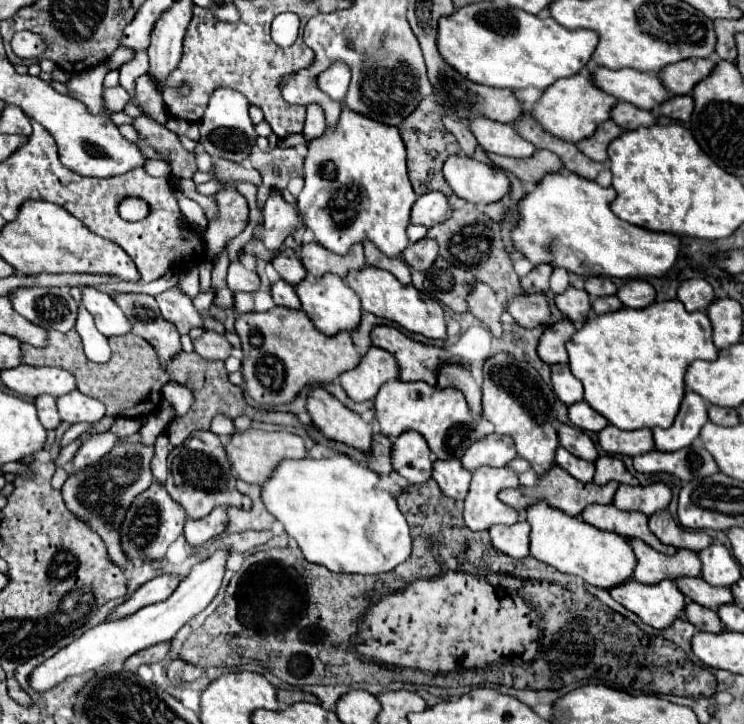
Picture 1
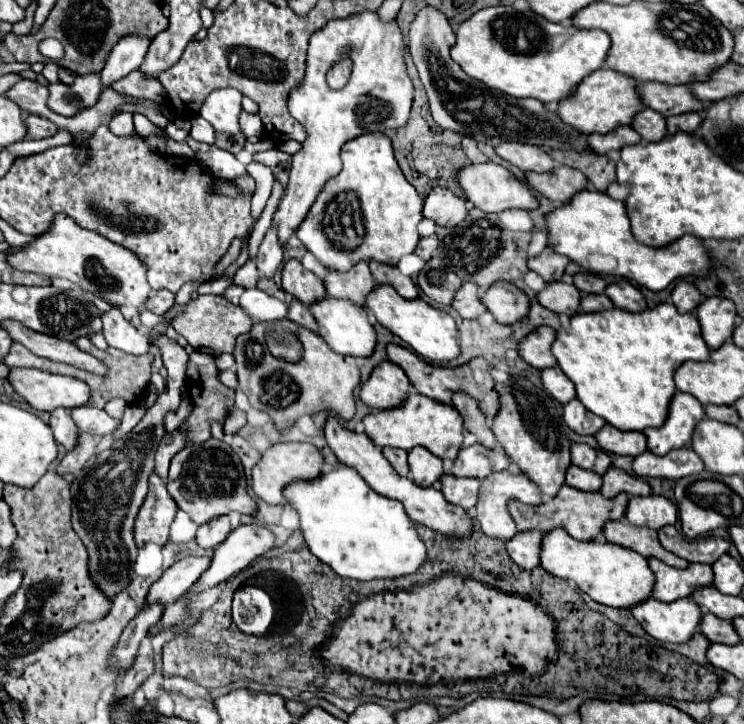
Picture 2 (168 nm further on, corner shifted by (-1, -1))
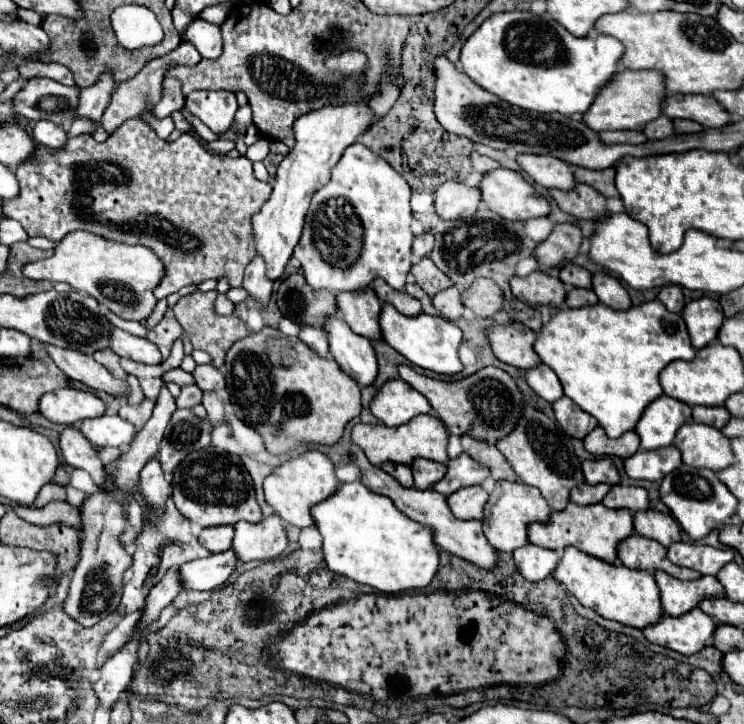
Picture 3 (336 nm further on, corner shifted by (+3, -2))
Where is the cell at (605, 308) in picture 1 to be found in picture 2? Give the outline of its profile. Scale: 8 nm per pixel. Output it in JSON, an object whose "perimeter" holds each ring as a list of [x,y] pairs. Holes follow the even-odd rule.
{"perimeter":[[[588,294],[582,298],[580,308],[584,312],[602,312],[602,310],[612,310],[614,304],[606,294]]]}

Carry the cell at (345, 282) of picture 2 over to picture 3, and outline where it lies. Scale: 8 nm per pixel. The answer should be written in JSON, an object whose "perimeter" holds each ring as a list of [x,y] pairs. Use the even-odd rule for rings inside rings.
{"perimeter":[[[370,287],[360,293],[342,293],[336,299],[344,321],[356,335],[362,335],[370,341],[382,341],[378,323],[382,303]]]}

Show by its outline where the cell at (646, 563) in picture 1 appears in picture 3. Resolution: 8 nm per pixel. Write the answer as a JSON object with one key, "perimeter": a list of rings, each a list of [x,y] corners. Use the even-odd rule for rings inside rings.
{"perimeter":[[[656,571],[654,579],[660,587],[664,613],[670,617],[680,617],[692,611],[702,599],[726,597],[720,581],[710,575],[700,577],[696,581],[680,581],[680,579],[666,575],[664,571]]]}

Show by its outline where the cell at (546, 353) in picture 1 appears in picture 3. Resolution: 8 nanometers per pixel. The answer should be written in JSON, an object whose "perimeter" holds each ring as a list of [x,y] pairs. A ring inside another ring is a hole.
{"perimeter":[[[506,323],[492,325],[486,329],[486,337],[490,341],[490,349],[506,365],[518,369],[532,369],[540,363],[538,355],[532,349],[536,341],[536,333],[522,323]]]}

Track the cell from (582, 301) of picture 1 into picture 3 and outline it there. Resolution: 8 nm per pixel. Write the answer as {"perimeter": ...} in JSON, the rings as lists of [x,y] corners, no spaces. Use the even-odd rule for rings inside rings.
{"perimeter":[[[534,271],[528,277],[518,277],[514,275],[510,279],[510,287],[516,299],[538,307],[538,305],[548,305],[558,309],[564,303],[566,297],[566,287],[560,283],[558,277],[546,275],[542,271]]]}

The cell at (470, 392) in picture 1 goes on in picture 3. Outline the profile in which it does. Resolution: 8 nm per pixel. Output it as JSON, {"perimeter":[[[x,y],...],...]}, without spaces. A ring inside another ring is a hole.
{"perimeter":[[[462,435],[460,439],[462,439],[464,453],[470,455],[472,459],[476,459],[478,463],[484,463],[484,465],[490,469],[490,477],[492,477],[494,481],[500,481],[500,479],[516,481],[512,467],[508,465],[508,461],[504,459],[504,455],[502,455],[494,445],[488,445],[488,443],[484,443],[484,441],[472,439],[472,437],[468,437],[468,435]]]}

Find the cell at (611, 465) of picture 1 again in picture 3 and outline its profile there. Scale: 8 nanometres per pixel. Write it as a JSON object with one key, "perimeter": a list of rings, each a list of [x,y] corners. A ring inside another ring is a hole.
{"perimeter":[[[614,485],[610,493],[602,501],[608,509],[632,509],[646,511],[648,509],[648,493],[642,487],[626,487]]]}

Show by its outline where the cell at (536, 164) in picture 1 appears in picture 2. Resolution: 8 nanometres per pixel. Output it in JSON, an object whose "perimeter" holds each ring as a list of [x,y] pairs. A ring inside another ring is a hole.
{"perimeter":[[[558,166],[544,174],[528,174],[528,184],[552,202],[568,202],[576,192],[588,186],[586,176],[570,166]]]}

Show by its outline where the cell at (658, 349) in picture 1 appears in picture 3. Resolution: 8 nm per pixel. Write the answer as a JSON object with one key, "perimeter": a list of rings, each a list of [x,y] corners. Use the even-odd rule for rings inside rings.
{"perimeter":[[[648,301],[626,311],[616,311],[602,303],[558,311],[548,323],[542,325],[532,347],[540,361],[558,375],[564,395],[570,397],[582,411],[590,413],[610,437],[620,437],[622,433],[632,431],[642,417],[642,411],[662,395],[658,375],[670,361],[690,361],[696,357],[684,319],[678,313],[666,311],[660,301]]]}

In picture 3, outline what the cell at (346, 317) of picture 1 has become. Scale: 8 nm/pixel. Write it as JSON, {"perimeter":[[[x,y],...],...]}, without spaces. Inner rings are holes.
{"perimeter":[[[332,317],[326,321],[328,341],[330,341],[330,353],[360,387],[372,385],[378,375],[378,363],[376,353],[372,349],[372,343],[356,335],[340,317]]]}

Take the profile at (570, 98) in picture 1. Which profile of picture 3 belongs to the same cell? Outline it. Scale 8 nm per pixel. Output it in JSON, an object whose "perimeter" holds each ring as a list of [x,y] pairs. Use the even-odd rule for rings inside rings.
{"perimeter":[[[622,71],[612,83],[608,83],[592,103],[590,111],[584,113],[584,123],[600,133],[614,129],[638,129],[642,131],[652,119],[662,115],[662,101],[666,99],[664,73],[662,71]]]}

